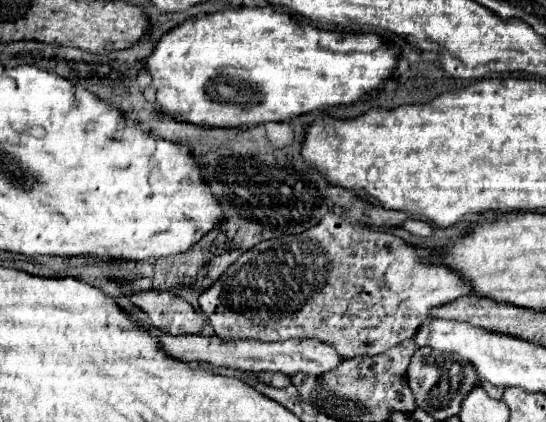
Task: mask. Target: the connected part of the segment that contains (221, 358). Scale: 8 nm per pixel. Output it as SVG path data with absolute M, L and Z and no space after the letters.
M160 334L158 336L160 348L188 364L190 368L200 368L202 364L210 366L226 366L226 368L238 368L238 370L248 370L248 372L282 372L282 374L296 374L304 372L310 376L320 376L330 370L334 370L340 362L342 356L336 352L334 346L318 340L318 338L290 338L284 342L256 342L256 340L224 340L220 336L206 336L206 334Z

